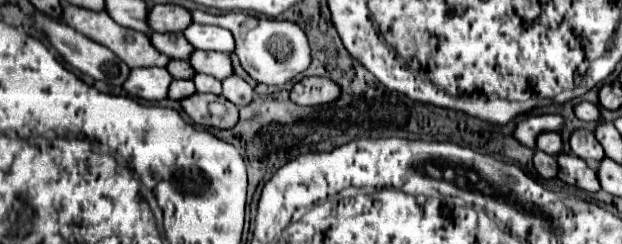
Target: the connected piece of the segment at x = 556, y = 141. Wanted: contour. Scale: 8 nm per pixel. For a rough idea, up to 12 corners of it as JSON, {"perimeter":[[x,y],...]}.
{"perimeter":[[558,132],[538,136],[536,148],[558,156],[562,138]]}

